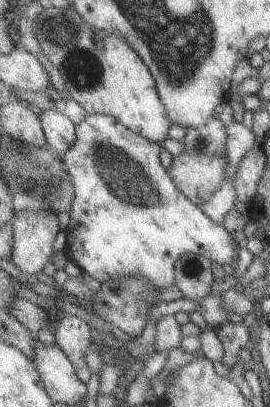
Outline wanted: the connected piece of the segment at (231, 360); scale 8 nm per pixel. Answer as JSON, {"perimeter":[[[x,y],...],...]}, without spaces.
{"perimeter":[[[227,323],[217,329],[216,335],[221,339],[225,349],[223,364],[232,370],[237,363],[241,363],[241,351],[249,344],[249,327],[245,323]]]}

